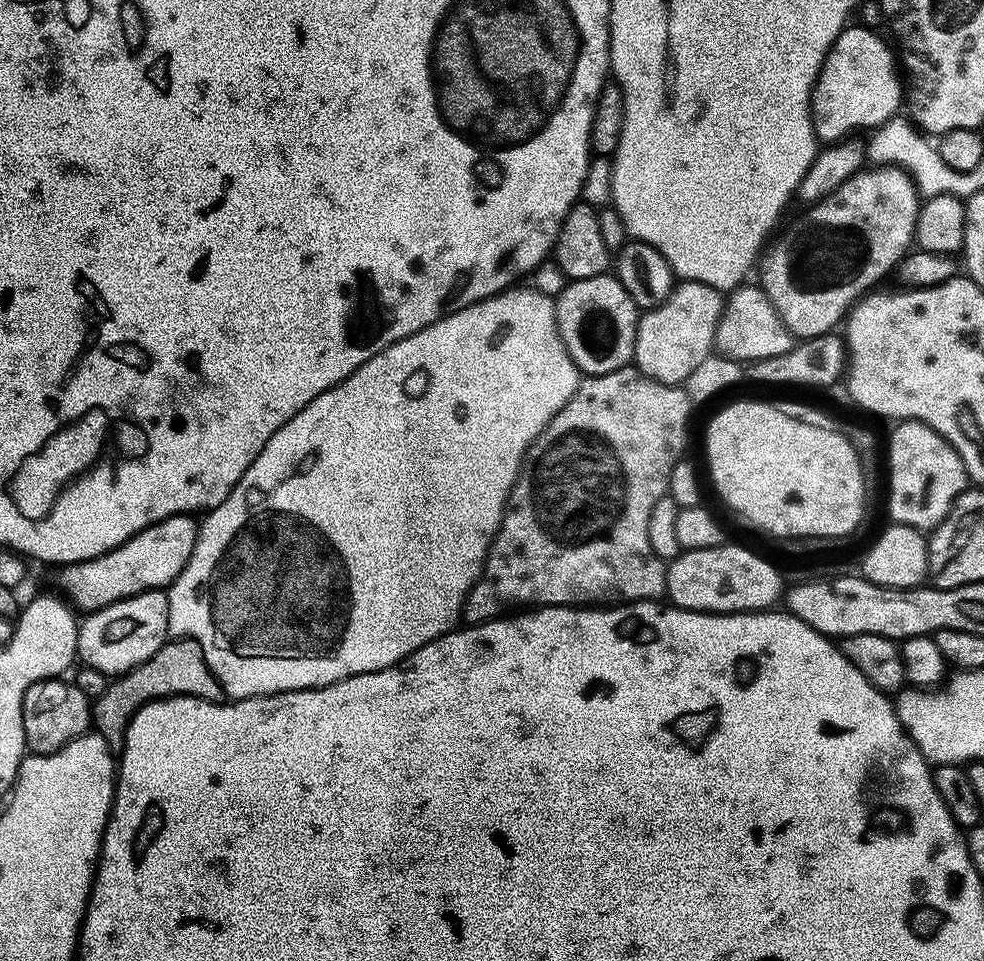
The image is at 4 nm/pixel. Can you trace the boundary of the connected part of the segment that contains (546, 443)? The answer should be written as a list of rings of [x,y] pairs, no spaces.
[[[635,366],[623,368],[614,374],[587,377],[574,394],[574,398],[566,402],[564,409],[549,422],[547,430],[533,442],[531,450],[526,454],[512,496],[508,499],[500,533],[496,535],[492,549],[488,551],[488,561],[484,564],[480,583],[475,584],[472,593],[468,595],[468,603],[462,613],[463,619],[469,625],[475,626],[487,624],[489,620],[501,619],[505,614],[512,614],[517,610],[531,609],[533,606],[627,606],[663,601],[668,590],[668,568],[665,561],[660,560],[650,546],[650,514],[654,514],[654,506],[658,506],[658,502],[662,502],[662,498],[669,495],[670,478],[676,465],[685,459],[684,447],[688,444],[688,423],[692,420],[692,411],[693,402],[683,387],[651,380]]]

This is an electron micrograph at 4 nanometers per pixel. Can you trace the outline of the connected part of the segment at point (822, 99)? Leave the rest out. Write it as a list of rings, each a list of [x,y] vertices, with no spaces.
[[[849,26],[838,42],[834,42],[816,89],[812,91],[812,125],[816,139],[821,145],[831,146],[851,141],[857,135],[855,132],[871,133],[898,116],[905,96],[893,49],[892,52],[888,49],[887,42],[878,33]]]

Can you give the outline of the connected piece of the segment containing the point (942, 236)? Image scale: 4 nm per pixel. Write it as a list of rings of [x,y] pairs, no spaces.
[[[869,167],[867,170],[863,170],[857,173],[856,176],[850,178],[841,186],[836,193],[830,197],[826,197],[825,200],[819,204],[811,205],[807,209],[808,212],[796,225],[793,226],[792,232],[788,232],[776,245],[773,243],[771,247],[763,253],[762,267],[759,269],[760,280],[764,293],[770,298],[770,302],[774,306],[774,310],[778,310],[778,314],[782,318],[782,322],[793,334],[793,337],[799,338],[801,341],[808,341],[812,339],[818,339],[820,336],[825,336],[831,333],[833,330],[839,329],[838,326],[842,324],[842,321],[847,317],[848,313],[852,311],[854,305],[865,294],[871,293],[873,289],[880,284],[888,275],[895,273],[899,269],[900,265],[904,263],[906,257],[913,251],[916,238],[918,240],[917,247],[926,253],[942,253],[944,255],[957,255],[961,253],[965,244],[965,232],[966,232],[966,212],[967,205],[961,198],[956,198],[952,195],[944,195],[940,197],[934,197],[929,199],[924,205],[926,205],[920,212],[920,202],[922,203],[922,195],[916,186],[915,181],[907,172],[898,167]]]

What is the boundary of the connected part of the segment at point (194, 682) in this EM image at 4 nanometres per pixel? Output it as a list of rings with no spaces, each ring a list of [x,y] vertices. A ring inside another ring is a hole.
[[[173,639],[164,644],[162,650],[158,650],[154,658],[150,658],[150,662],[138,666],[125,676],[113,679],[106,694],[95,701],[95,731],[106,738],[113,753],[123,753],[132,719],[155,700],[172,700],[176,696],[193,696],[196,700],[208,700],[211,704],[225,703],[224,688],[210,670],[204,657],[204,647],[197,640]]]

